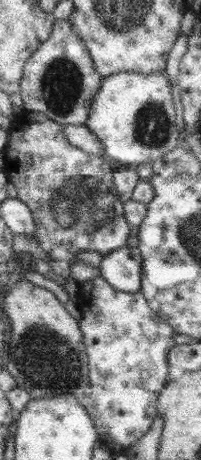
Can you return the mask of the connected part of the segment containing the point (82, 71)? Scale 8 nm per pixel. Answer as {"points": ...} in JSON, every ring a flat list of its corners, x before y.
{"points":[[55,19,50,36,27,62,21,82,22,107,62,126,84,125,88,122,92,98,102,82,83,39,67,20]]}

